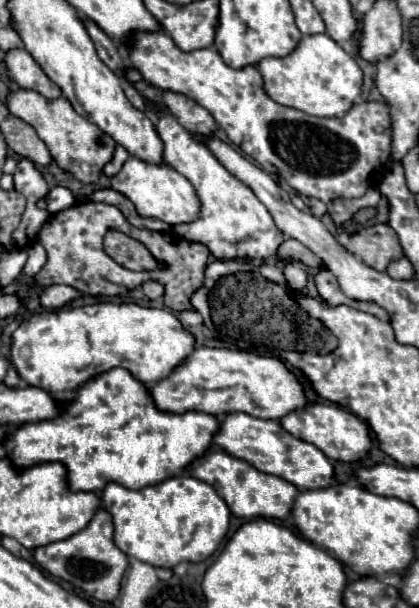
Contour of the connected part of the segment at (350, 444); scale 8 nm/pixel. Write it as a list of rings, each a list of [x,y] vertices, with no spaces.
[[[306,404],[304,408],[288,412],[286,416],[282,416],[280,424],[292,436],[320,448],[330,460],[354,462],[354,460],[364,458],[372,446],[366,424],[360,422],[360,418],[354,416],[350,410],[336,406],[336,404]]]

